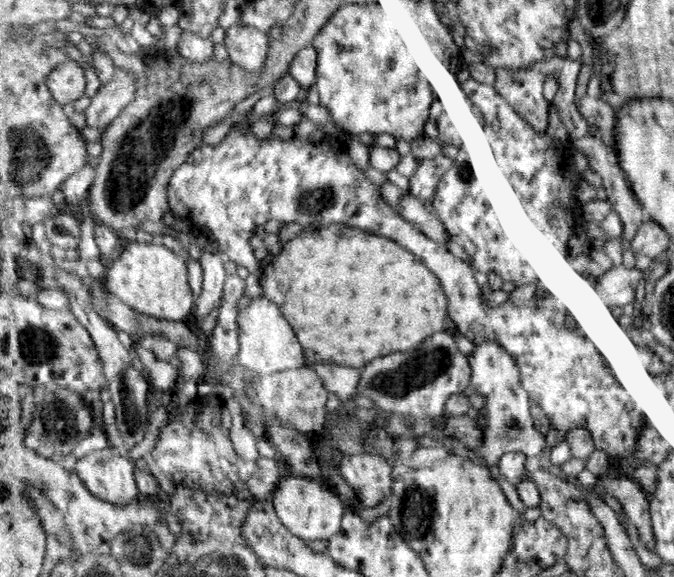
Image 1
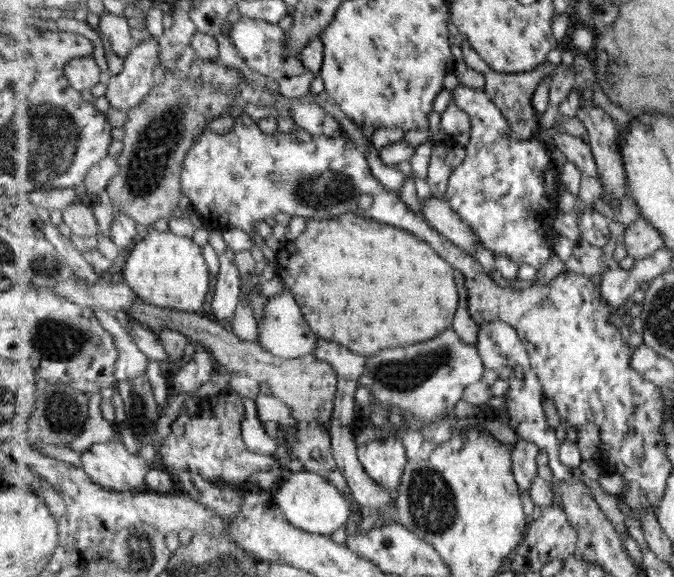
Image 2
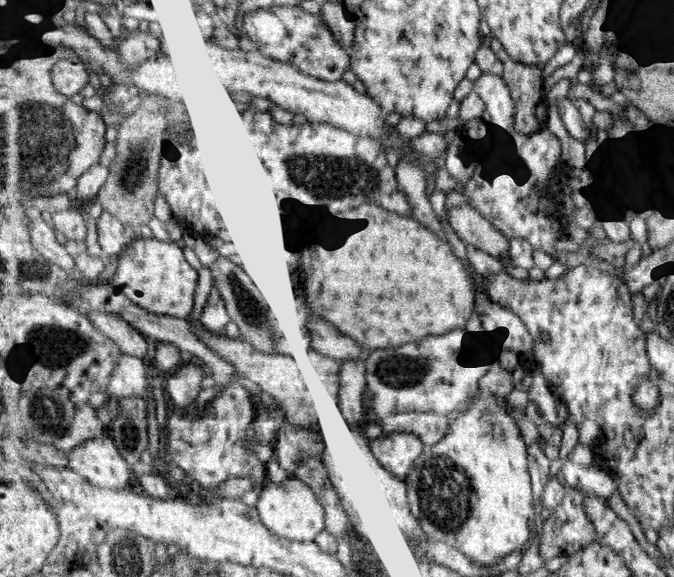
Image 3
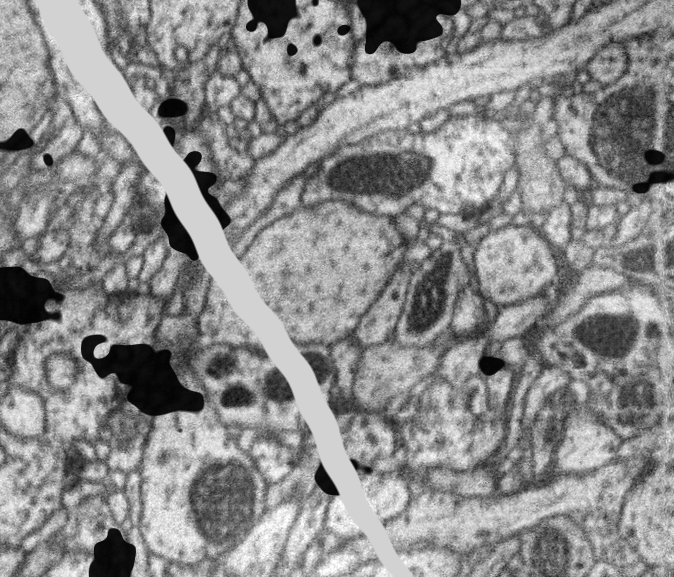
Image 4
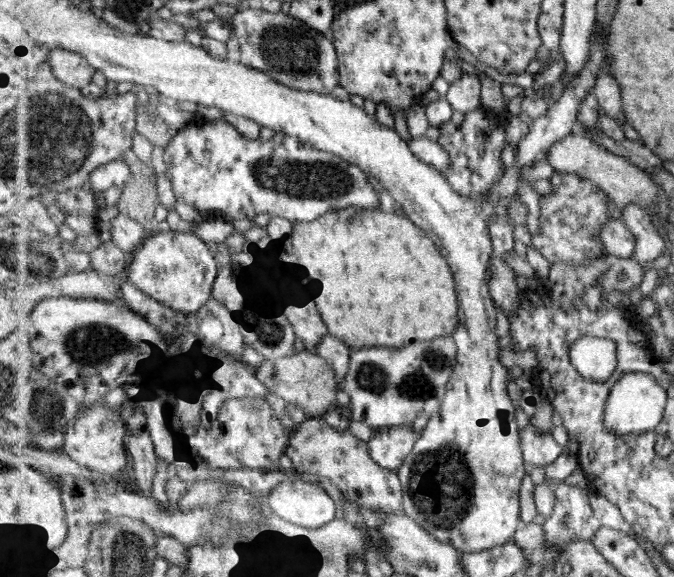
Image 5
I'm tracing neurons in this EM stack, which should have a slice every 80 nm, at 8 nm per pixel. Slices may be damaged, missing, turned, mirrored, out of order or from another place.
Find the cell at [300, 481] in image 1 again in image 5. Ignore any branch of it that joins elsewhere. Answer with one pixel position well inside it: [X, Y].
[304, 503]

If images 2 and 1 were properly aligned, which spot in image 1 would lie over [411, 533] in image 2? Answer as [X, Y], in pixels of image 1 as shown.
[399, 541]

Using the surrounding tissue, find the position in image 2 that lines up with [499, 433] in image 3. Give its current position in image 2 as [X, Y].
[487, 438]

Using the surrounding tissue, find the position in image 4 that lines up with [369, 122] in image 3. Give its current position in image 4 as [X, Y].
[340, 126]

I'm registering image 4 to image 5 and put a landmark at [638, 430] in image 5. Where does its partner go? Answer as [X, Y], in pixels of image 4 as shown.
[20, 439]

